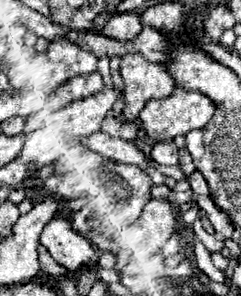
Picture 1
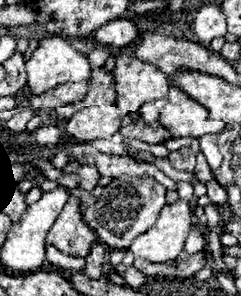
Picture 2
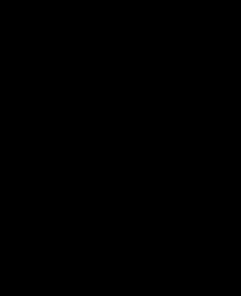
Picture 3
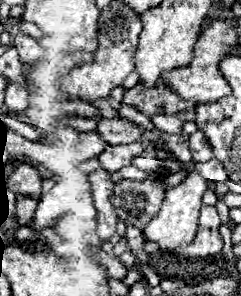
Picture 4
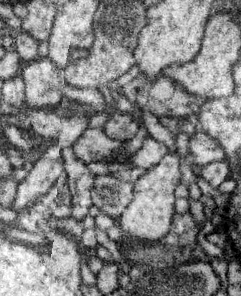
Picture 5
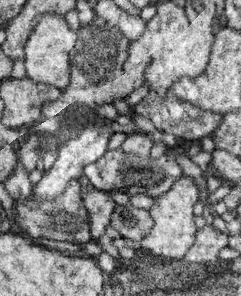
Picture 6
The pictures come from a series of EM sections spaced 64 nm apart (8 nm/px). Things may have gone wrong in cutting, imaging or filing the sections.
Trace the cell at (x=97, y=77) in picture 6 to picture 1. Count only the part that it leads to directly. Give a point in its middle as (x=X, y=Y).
(x=82, y=119)

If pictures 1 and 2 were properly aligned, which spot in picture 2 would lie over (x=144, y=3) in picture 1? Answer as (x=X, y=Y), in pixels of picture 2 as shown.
(x=136, y=10)

